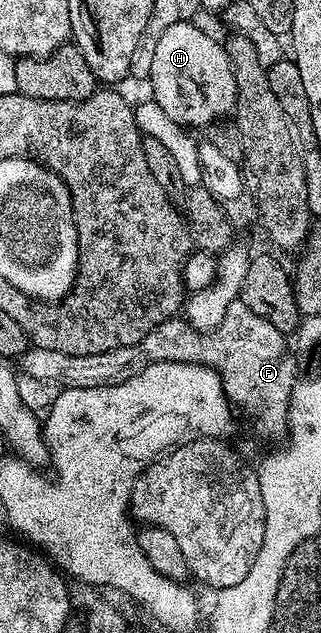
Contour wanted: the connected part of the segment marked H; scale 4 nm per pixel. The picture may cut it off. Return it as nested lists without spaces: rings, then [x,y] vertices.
[[[194,21],[173,24],[153,51],[150,97],[178,126],[207,126],[235,109],[237,84],[224,43],[210,38]]]

